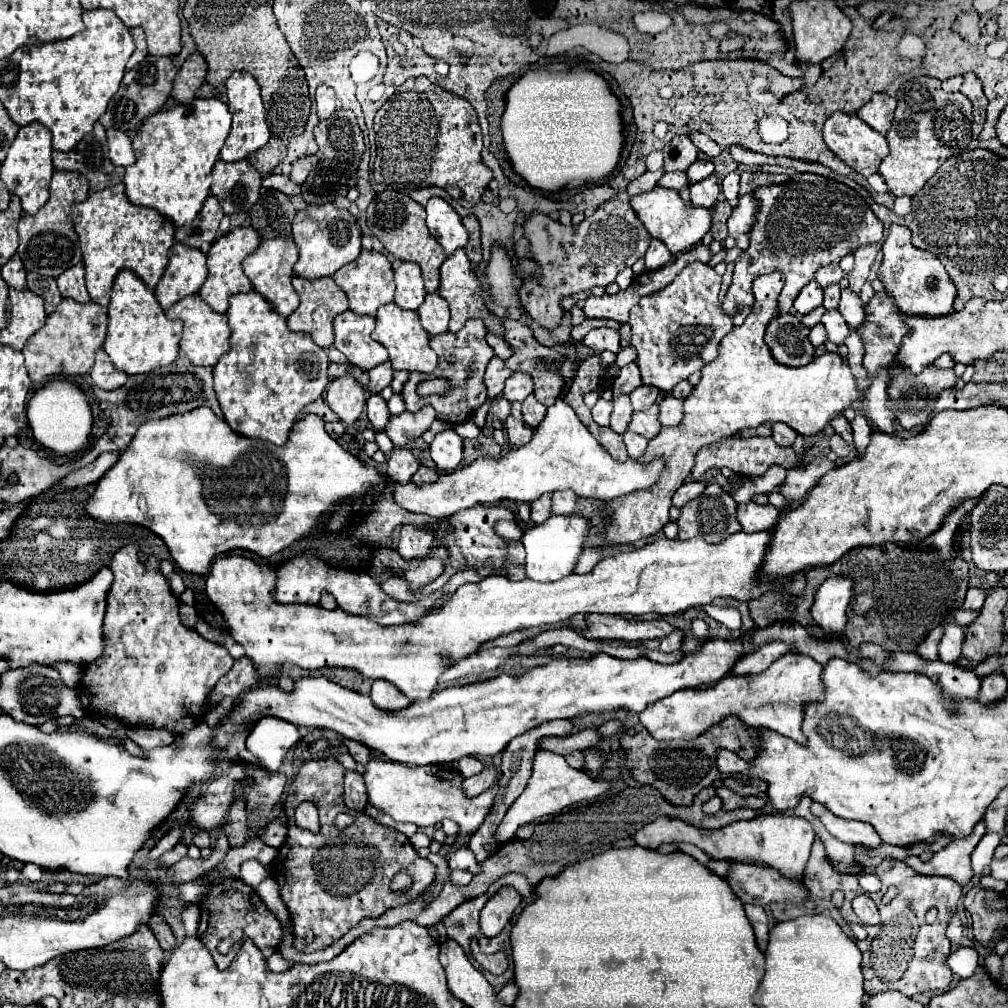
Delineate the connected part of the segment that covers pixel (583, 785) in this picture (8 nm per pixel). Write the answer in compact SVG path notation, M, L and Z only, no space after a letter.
M538 750L534 756L534 768L532 768L532 776L528 780L526 790L518 796L518 800L512 804L512 808L506 812L502 824L496 830L496 840L498 842L508 842L514 838L516 830L524 824L530 824L542 816L548 814L556 814L560 810L564 810L570 804L576 804L580 800L594 800L600 794L604 794L610 788L610 782L606 780L594 780L588 774L584 774L582 770L574 770L566 764L564 756L548 752L548 750Z

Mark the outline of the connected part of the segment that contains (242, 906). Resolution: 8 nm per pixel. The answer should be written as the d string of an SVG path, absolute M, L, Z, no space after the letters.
M224 880L222 884L216 884L212 888L212 892L204 898L202 906L200 906L200 912L202 912L202 924L198 928L198 938L206 944L206 948L210 950L218 970L226 970L230 966L230 962L234 960L234 956L238 954L242 942L238 942L236 946L232 946L232 950L228 952L228 956L222 956L218 950L216 950L216 944L222 940L222 938L228 938L236 928L242 928L244 936L250 938L258 948L260 952L264 954L264 958L270 958L276 948L280 946L282 942L282 936L284 936L284 930L278 922L278 918L266 908L266 904L260 900L260 896L256 894L254 888L250 888L248 884L244 884L242 880Z

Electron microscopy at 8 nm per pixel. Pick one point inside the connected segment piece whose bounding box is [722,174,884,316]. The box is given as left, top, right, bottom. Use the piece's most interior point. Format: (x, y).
(810, 221)

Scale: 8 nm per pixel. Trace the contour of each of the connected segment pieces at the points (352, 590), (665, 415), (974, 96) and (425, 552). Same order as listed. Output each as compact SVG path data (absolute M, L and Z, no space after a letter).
M510 542L510 554L506 554L506 562L498 570L494 570L494 566L490 566L490 562L486 562L486 566L482 566L482 570L462 570L462 572L454 574L442 590L426 594L414 602L398 602L392 596L384 594L384 590L378 586L378 582L364 572L332 568L312 554L296 554L294 558L290 558L288 562L284 562L278 568L278 582L272 590L272 594L274 594L276 602L284 602L284 604L292 604L292 602L320 604L320 598L326 592L326 594L332 594L336 598L338 606L342 606L342 610L346 610L348 614L366 614L366 616L374 618L374 622L382 622L382 626L398 626L402 622L414 622L414 618L422 618L422 614L426 614L426 610L430 610L430 606L434 606L434 602L438 602L438 598L450 598L450 594L454 594L454 590L458 590L458 586L462 586L462 584L476 584L482 578L492 576L492 574L508 576L506 564L524 564L524 558L526 558L526 552L524 552L522 542Z
M666 394L660 402L660 424L662 426L678 426L682 420L682 400Z
M968 72L968 74L964 74L964 84L960 86L960 92L966 94L972 100L972 104L974 104L974 134L978 136L978 132L980 132L980 128L984 124L986 106L988 106L986 96L982 92L982 82L978 80L976 74Z
M402 526L398 554L406 560L428 558L430 548L434 546L434 536L428 530L418 530L414 526Z

